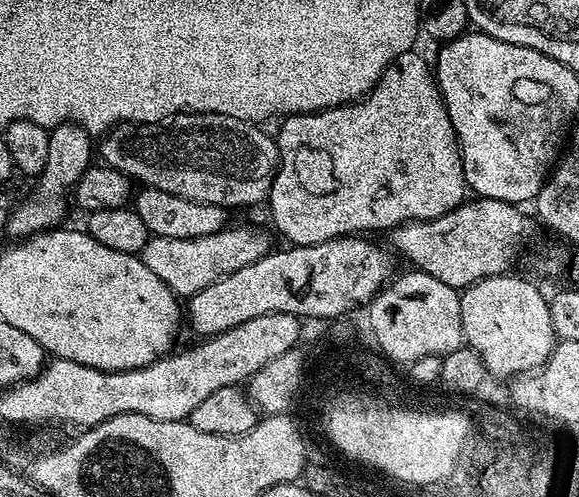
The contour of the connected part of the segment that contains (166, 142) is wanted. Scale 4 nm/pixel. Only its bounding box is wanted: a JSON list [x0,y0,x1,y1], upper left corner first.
[99,114,279,208]

